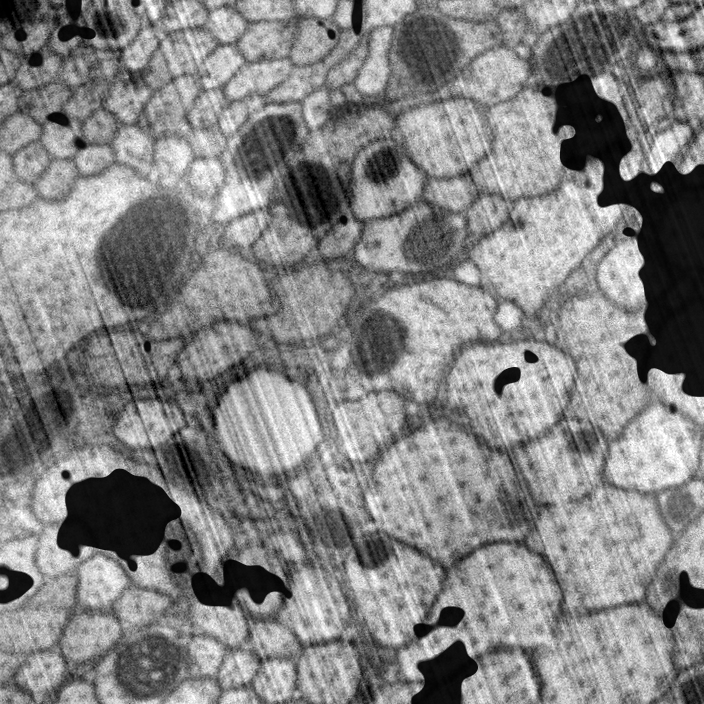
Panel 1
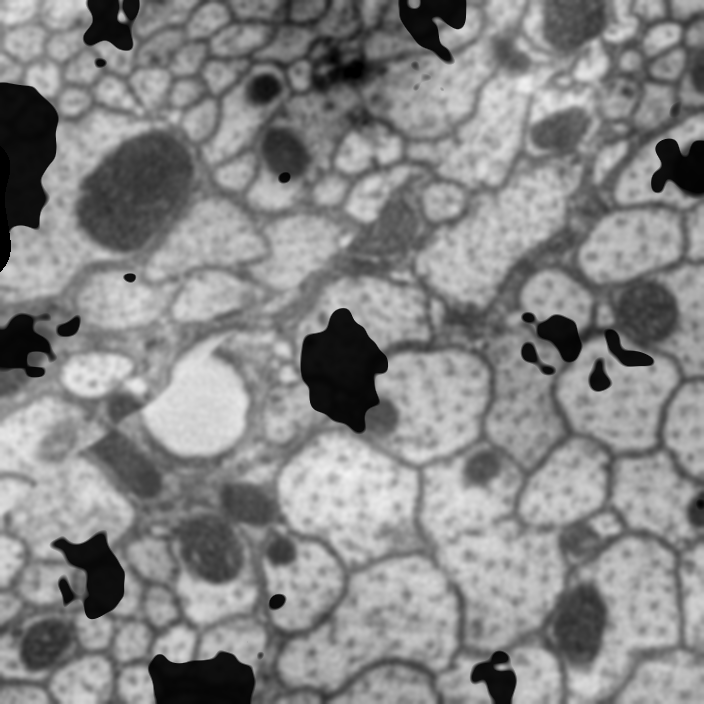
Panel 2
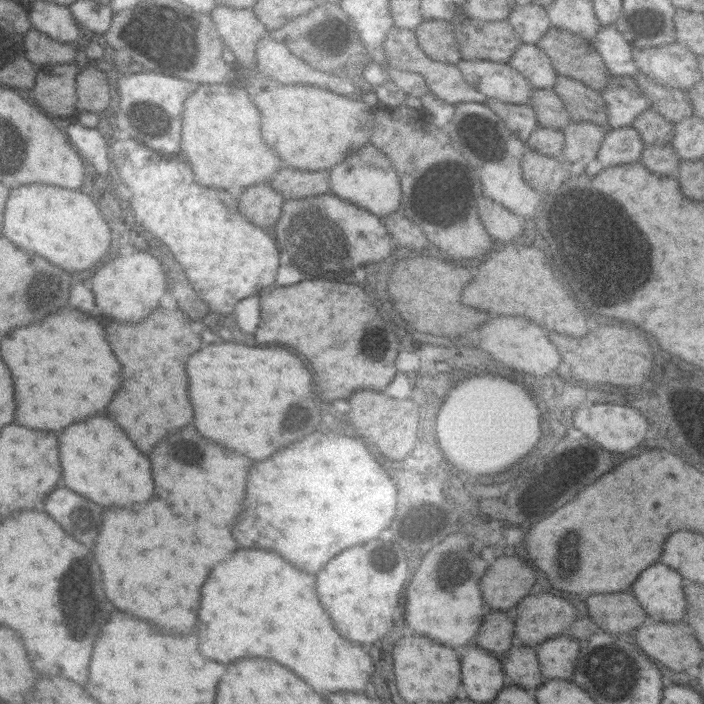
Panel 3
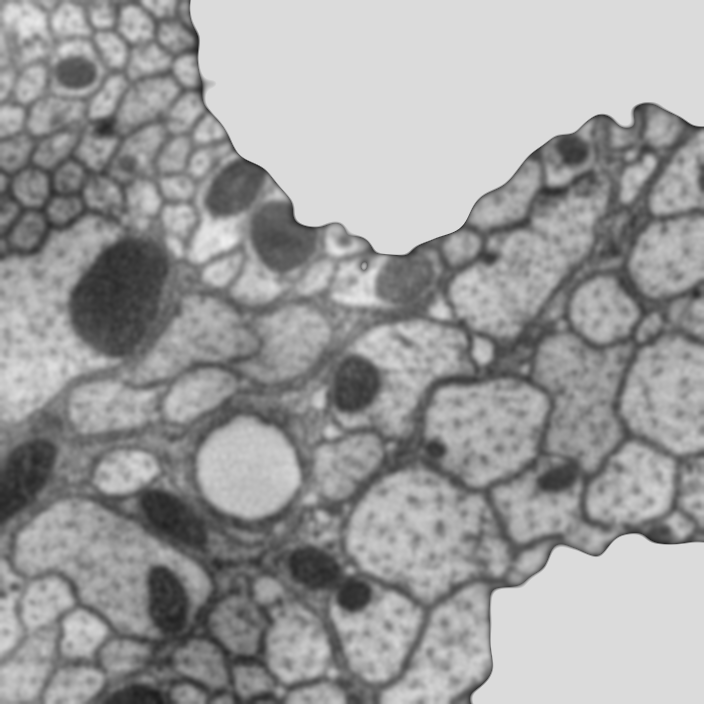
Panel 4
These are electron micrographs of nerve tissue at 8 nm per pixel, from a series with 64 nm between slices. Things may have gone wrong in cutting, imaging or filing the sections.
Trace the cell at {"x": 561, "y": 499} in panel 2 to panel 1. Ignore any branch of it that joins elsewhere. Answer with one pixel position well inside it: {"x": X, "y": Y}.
{"x": 660, "y": 450}

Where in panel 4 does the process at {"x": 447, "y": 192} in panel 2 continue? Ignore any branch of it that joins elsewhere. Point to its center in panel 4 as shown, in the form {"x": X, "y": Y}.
{"x": 461, "y": 247}

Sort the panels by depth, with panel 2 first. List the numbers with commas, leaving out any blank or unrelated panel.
2, 3, 4, 1

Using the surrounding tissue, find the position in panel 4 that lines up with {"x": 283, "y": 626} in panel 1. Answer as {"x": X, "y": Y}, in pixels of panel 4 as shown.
{"x": 269, "y": 669}

